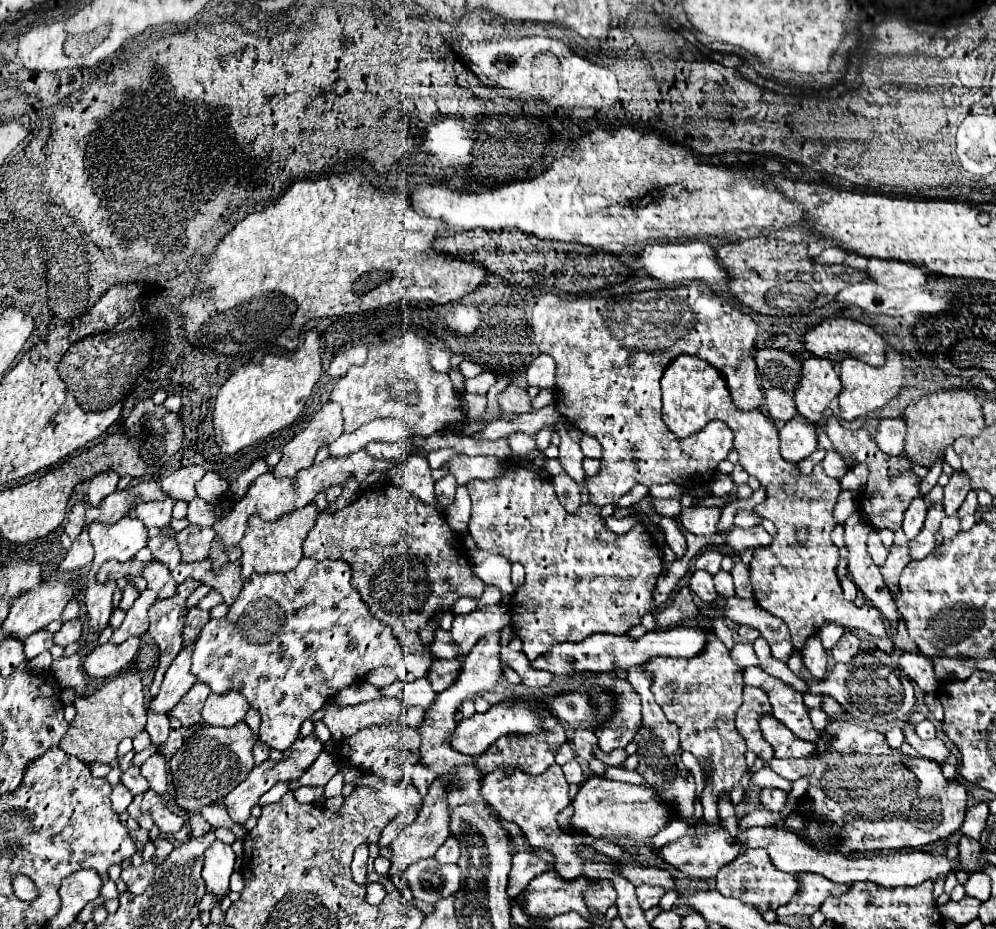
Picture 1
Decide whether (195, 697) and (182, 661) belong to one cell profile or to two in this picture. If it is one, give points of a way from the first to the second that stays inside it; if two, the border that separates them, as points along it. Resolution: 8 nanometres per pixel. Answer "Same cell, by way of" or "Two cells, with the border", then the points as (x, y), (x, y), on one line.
Two cells, with the border (169, 715), (172, 708), (178, 705), (178, 702), (197, 681)

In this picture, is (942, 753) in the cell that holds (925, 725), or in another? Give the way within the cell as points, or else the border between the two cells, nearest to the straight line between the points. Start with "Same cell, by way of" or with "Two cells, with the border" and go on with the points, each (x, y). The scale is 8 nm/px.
Two cells, with the border (915, 725), (915, 733), (922, 740), (932, 739), (936, 737)

